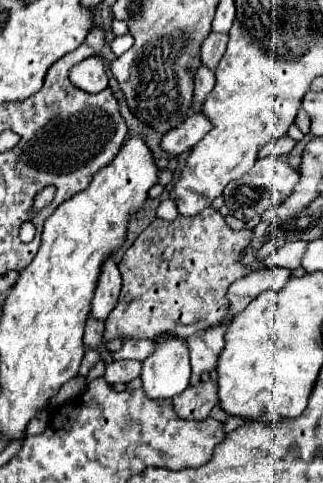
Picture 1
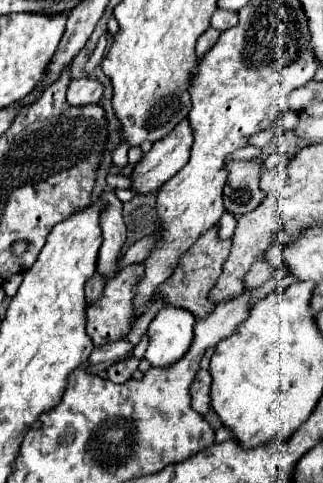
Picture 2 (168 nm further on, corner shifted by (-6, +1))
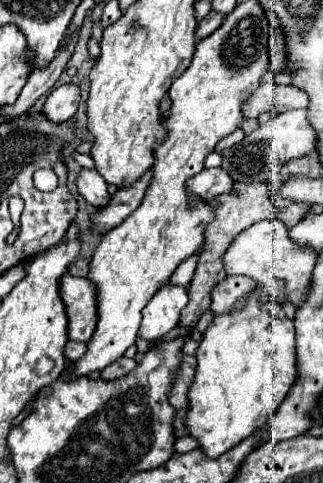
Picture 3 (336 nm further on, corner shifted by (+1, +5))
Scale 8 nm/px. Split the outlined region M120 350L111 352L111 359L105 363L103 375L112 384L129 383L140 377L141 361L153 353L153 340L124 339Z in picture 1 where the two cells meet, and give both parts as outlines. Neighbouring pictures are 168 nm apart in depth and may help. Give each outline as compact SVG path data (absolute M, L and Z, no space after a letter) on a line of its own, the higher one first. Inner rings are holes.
M124 339L120 350L111 352L111 361L118 361L123 359L133 359L144 361L153 353L154 343L153 340L147 339Z
M107 360L105 363L106 372L103 377L106 382L109 382L111 385L129 383L131 380L135 380L135 378L140 377L141 361L139 360Z

